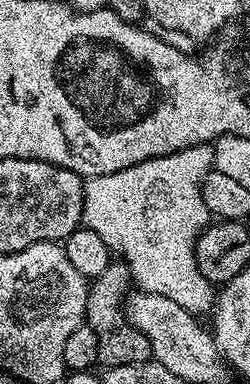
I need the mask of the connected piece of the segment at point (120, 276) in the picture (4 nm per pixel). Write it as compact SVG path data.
M112 267L97 275L87 287L87 316L85 324L93 327L97 335L97 355L99 365L106 368L128 366L129 364L145 364L152 360L151 344L133 323L129 323L125 302L133 282L130 273L122 268Z

